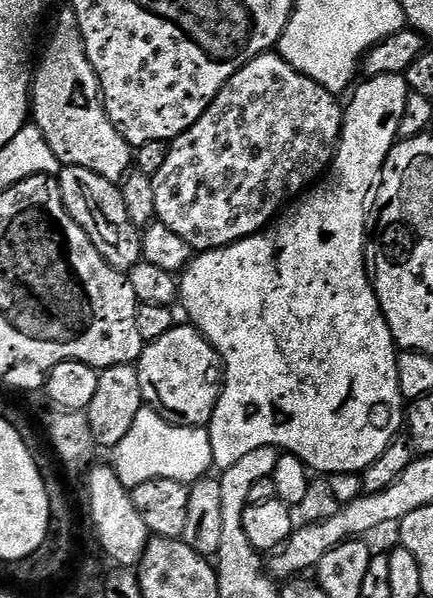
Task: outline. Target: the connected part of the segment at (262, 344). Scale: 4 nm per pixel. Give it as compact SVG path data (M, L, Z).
M400 74L366 78L363 83L358 91L355 89L349 95L350 103L348 101L345 103L342 139L338 141L338 150L334 153L330 169L326 171L321 181L293 207L295 210L291 214L283 213L277 219L276 224L263 230L261 234L254 234L250 238L233 242L232 245L219 250L199 253L181 275L180 306L186 309L187 316L191 318L187 319L213 344L214 349L218 351L219 359L224 363L222 394L218 397L218 403L212 412L212 420L208 427L212 440L214 466L219 471L232 468L236 460L248 456L248 452L256 452L256 448L272 446L279 451L296 455L301 462L306 463L311 471L319 475L329 476L340 472L356 474L366 470L368 464L372 464L372 460L376 460L376 456L384 452L384 448L388 448L396 441L399 437L398 429L403 429L404 399L400 392L400 380L398 379L400 350L394 344L394 337L388 328L386 317L378 307L378 297L374 294L370 276L366 272L366 243L368 241L366 205L369 202L371 205L372 195L380 181L382 166L390 154L390 149L394 147L395 142L399 141L404 112L411 92L410 85Z

